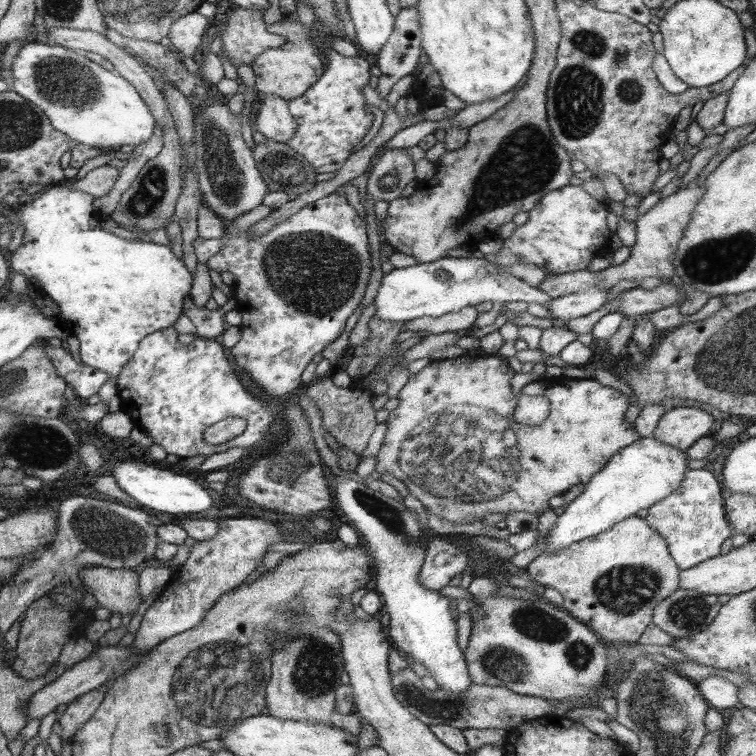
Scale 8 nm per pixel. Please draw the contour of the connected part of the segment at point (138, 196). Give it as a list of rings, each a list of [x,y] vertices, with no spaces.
[[[49,28],[47,30],[49,36],[55,40],[53,44],[57,46],[65,46],[69,48],[71,52],[77,52],[77,54],[85,54],[85,52],[95,52],[95,54],[101,54],[107,62],[113,64],[115,68],[115,74],[119,74],[121,78],[129,80],[137,92],[141,94],[141,98],[145,100],[145,104],[149,106],[149,110],[153,112],[153,118],[157,122],[157,128],[161,130],[163,134],[163,150],[151,158],[143,168],[141,172],[137,174],[137,180],[123,192],[119,204],[115,206],[115,212],[111,214],[111,220],[115,220],[121,228],[129,230],[129,228],[137,228],[137,234],[145,236],[147,232],[151,230],[157,230],[161,226],[167,224],[167,220],[171,216],[175,216],[175,204],[179,200],[179,184],[181,184],[181,144],[179,144],[179,134],[177,134],[177,128],[175,128],[175,122],[173,122],[173,116],[169,114],[169,108],[167,108],[167,100],[165,96],[161,94],[159,86],[155,84],[155,80],[143,70],[143,66],[131,58],[127,52],[123,52],[119,46],[115,46],[113,42],[109,42],[107,38],[103,38],[101,34],[95,34],[95,32],[85,32],[85,30],[75,30],[75,28]]]

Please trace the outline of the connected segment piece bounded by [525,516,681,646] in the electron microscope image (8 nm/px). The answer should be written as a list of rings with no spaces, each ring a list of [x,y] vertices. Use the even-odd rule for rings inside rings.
[[[629,516],[613,524],[609,530],[593,538],[587,538],[579,544],[571,544],[565,550],[539,556],[531,560],[531,564],[525,570],[533,574],[533,578],[543,588],[555,588],[563,596],[563,604],[559,606],[563,612],[569,612],[573,618],[583,622],[587,628],[599,634],[601,640],[619,646],[637,644],[643,630],[653,622],[655,606],[679,590],[679,574],[681,574],[681,568],[669,554],[667,540],[655,528],[651,528],[645,518],[637,516]]]

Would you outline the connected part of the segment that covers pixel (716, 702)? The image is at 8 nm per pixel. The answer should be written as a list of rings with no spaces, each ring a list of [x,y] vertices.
[[[707,676],[695,682],[701,698],[709,704],[711,710],[727,710],[735,708],[737,704],[737,688],[721,678],[721,676]]]

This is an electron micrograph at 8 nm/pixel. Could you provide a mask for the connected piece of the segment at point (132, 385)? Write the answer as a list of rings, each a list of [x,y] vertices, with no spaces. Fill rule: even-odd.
[[[165,328],[165,330],[159,330],[157,334],[149,334],[149,338],[145,338],[137,352],[133,354],[133,358],[125,364],[125,368],[117,374],[117,376],[109,376],[101,370],[95,370],[93,366],[85,366],[83,362],[75,362],[69,354],[67,348],[53,348],[49,346],[47,342],[35,342],[35,346],[45,346],[45,352],[49,356],[49,360],[53,362],[57,374],[73,388],[75,392],[75,398],[79,398],[81,402],[85,402],[91,394],[97,394],[103,390],[105,384],[109,382],[115,382],[115,390],[119,394],[119,400],[123,402],[121,410],[125,414],[131,416],[133,424],[141,430],[145,430],[151,438],[153,438],[153,444],[159,444],[167,454],[173,454],[173,456],[211,456],[211,454],[217,454],[217,452],[225,452],[227,448],[233,448],[233,446],[253,446],[259,438],[263,438],[263,432],[269,432],[267,428],[277,420],[279,412],[281,412],[281,402],[277,400],[261,400],[257,396],[253,396],[251,392],[247,392],[243,388],[243,384],[239,382],[237,374],[233,374],[233,366],[231,362],[227,360],[225,356],[225,348],[219,340],[203,340],[203,338],[193,338],[193,342],[189,342],[187,346],[185,344],[179,344],[177,342],[177,332],[171,330],[171,328]],[[227,416],[237,416],[237,418],[243,418],[247,420],[247,428],[243,434],[235,436],[233,440],[227,440],[225,444],[207,444],[203,440],[203,430]]]

